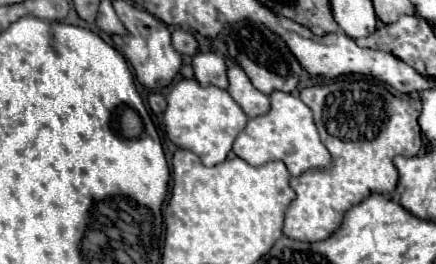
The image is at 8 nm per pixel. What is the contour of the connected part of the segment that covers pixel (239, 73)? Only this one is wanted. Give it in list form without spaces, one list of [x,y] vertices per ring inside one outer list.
[[[230,67],[228,69],[228,79],[230,79],[230,87],[228,93],[232,95],[232,99],[242,107],[242,111],[248,117],[258,117],[258,115],[266,115],[266,111],[270,109],[270,97],[260,93],[248,79],[248,75],[238,67]]]

